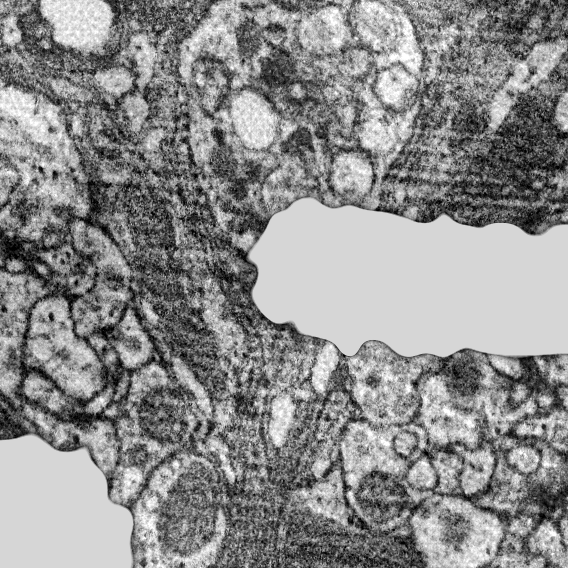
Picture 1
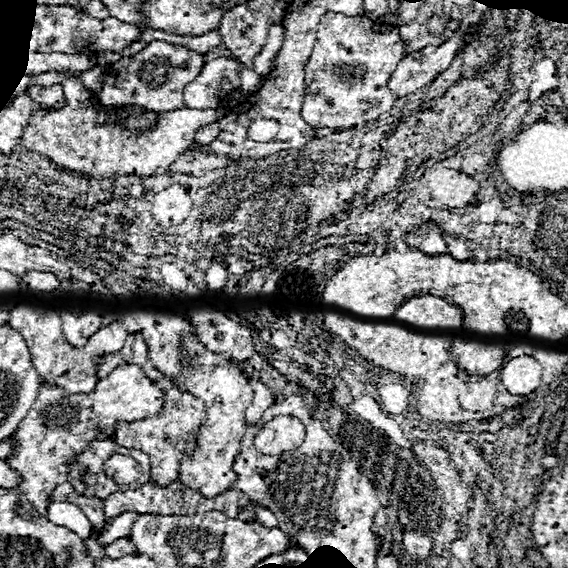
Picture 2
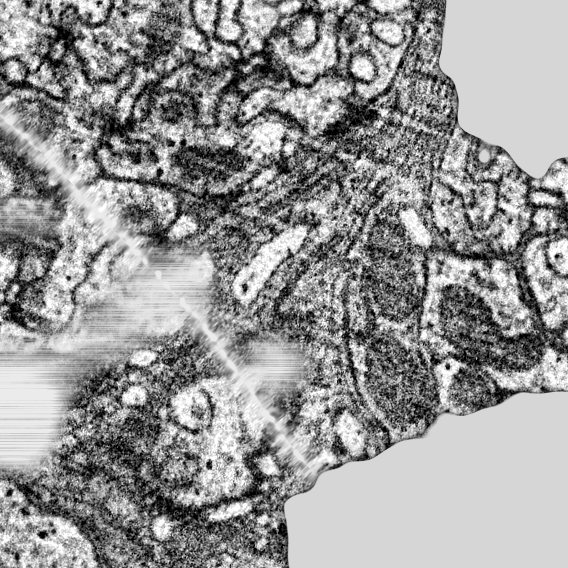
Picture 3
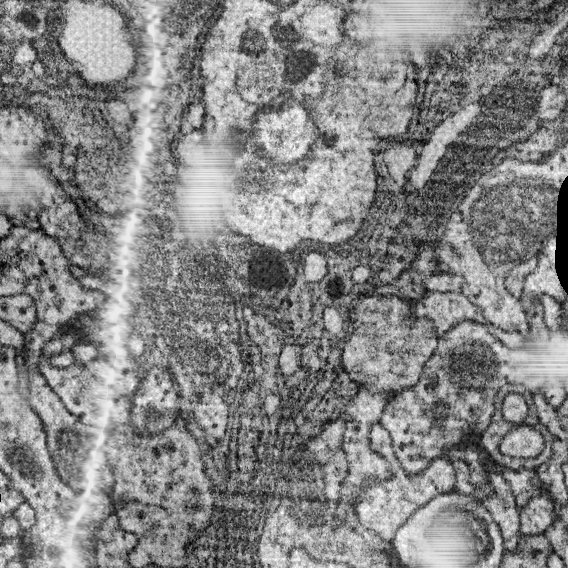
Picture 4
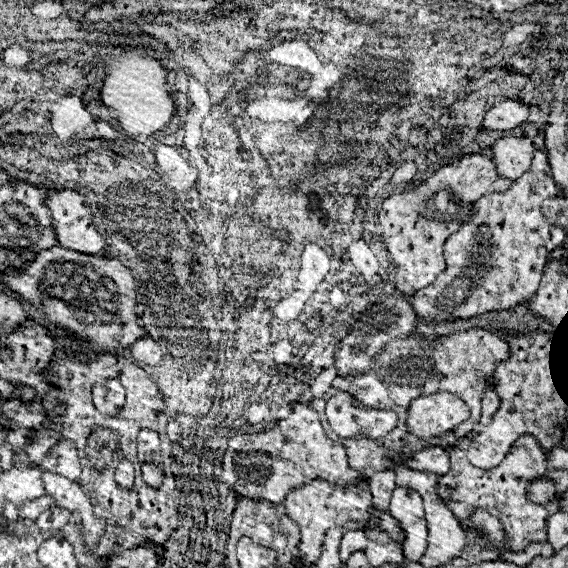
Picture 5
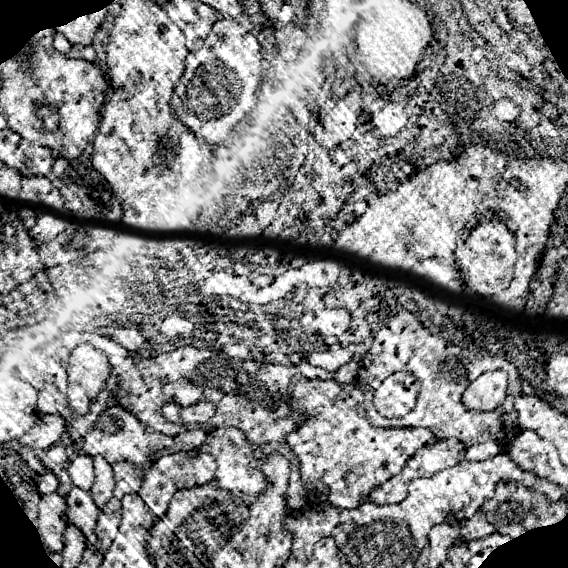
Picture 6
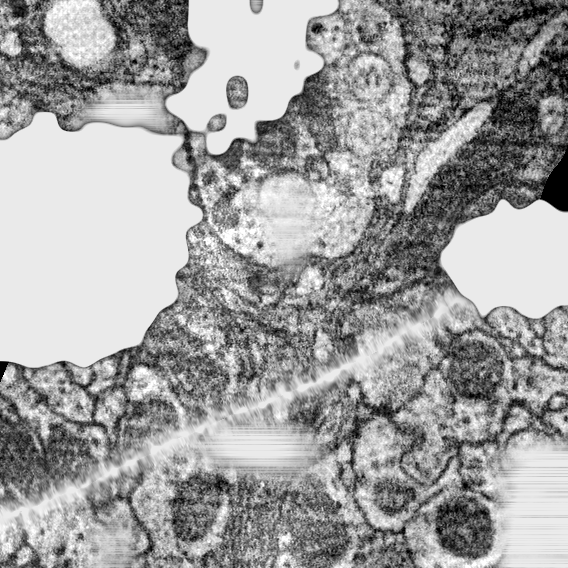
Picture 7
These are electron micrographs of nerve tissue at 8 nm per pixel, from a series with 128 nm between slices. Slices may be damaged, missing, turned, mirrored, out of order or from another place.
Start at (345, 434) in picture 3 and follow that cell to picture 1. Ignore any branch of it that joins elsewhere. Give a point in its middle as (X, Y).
(135, 108)

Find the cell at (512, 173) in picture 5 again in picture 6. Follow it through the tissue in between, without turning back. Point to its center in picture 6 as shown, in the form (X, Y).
(564, 433)

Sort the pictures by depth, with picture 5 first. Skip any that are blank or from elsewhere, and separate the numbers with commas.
5, 3, 6, 2, 4, 7, 1

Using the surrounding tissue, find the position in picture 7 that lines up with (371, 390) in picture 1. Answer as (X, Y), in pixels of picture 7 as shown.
(378, 385)

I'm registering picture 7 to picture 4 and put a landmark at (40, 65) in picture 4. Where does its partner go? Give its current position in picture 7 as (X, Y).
(34, 63)

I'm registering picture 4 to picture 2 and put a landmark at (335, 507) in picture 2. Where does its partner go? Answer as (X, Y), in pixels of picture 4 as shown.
(518, 190)

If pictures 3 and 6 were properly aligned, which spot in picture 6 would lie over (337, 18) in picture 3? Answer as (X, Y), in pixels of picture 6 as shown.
(71, 419)

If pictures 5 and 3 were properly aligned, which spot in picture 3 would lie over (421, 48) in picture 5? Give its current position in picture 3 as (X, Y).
(88, 473)

